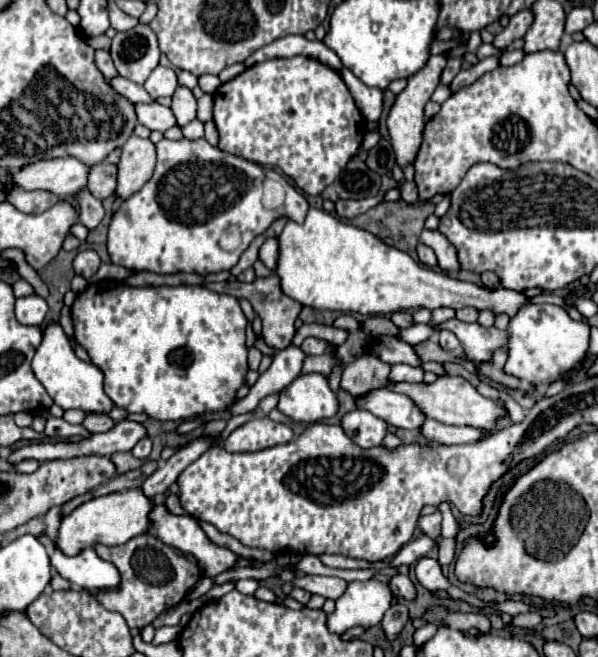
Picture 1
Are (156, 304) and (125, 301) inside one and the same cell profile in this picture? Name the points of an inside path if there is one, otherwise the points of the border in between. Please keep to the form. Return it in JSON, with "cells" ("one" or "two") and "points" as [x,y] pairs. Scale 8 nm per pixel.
{"cells":"one","points":[[157,318],[145,308],[137,303]]}

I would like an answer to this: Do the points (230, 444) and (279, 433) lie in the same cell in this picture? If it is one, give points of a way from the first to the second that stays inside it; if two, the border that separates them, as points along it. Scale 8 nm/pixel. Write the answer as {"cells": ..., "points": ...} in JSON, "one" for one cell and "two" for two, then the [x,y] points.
{"cells":"one","points":[[251,425],[270,433]]}

